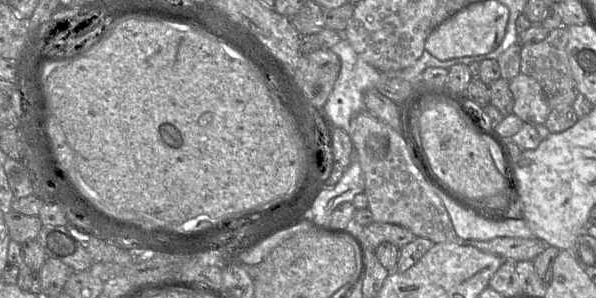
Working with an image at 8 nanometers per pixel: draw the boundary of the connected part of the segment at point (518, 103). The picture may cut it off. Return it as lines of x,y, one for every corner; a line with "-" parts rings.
520,73
509,81
509,86
514,98
513,114
523,122
544,125
551,109
538,82

